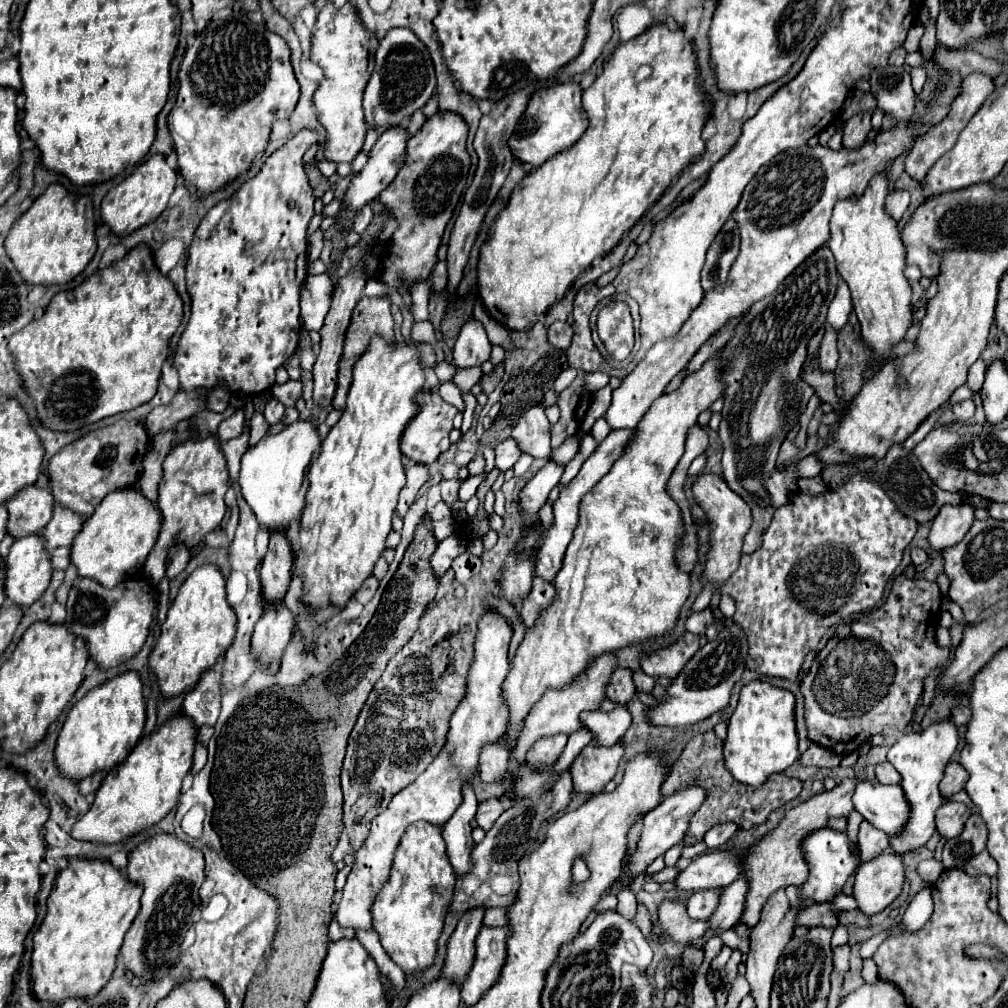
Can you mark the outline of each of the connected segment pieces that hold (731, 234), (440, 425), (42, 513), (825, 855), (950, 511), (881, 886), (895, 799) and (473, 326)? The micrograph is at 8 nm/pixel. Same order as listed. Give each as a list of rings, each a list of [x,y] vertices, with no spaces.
[[[728,218],[728,222],[716,234],[716,238],[706,254],[706,264],[700,274],[700,282],[702,282],[704,292],[712,290],[716,284],[726,280],[730,266],[734,264],[738,252],[740,252],[738,224],[734,222],[734,218]]]
[[[420,392],[416,396],[416,404],[418,404],[420,412],[416,412],[416,416],[410,420],[408,430],[402,432],[400,448],[402,448],[402,454],[406,454],[410,460],[414,460],[418,464],[432,464],[442,452],[446,452],[450,448],[452,420],[458,410],[452,404],[444,402],[438,392]]]
[[[30,486],[18,496],[14,496],[8,504],[8,534],[18,538],[40,534],[42,528],[50,522],[54,500],[50,488]]]
[[[828,826],[810,832],[804,838],[802,856],[810,868],[810,874],[808,880],[798,886],[798,896],[802,900],[814,900],[814,902],[830,902],[842,890],[844,882],[852,876],[852,870],[856,870],[856,858],[858,858],[846,832],[838,832]]]
[[[958,504],[958,506],[944,506],[936,514],[928,544],[934,552],[942,552],[944,548],[954,546],[964,538],[964,534],[970,530],[974,522],[974,508],[970,504]]]
[[[884,852],[878,858],[864,862],[854,878],[852,896],[858,902],[858,910],[866,916],[874,916],[890,906],[904,884],[904,862],[892,852]]]
[[[860,782],[854,790],[854,808],[878,830],[900,832],[908,820],[908,802],[898,784]]]
[[[472,318],[460,330],[460,336],[452,352],[452,364],[458,370],[482,366],[486,360],[490,360],[490,350],[492,350],[492,344],[488,340],[484,326]]]

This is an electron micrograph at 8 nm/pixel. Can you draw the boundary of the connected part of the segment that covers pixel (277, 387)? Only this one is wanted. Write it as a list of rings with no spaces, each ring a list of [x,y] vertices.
[[[288,380],[284,384],[274,384],[272,386],[272,396],[276,400],[280,400],[284,406],[294,406],[296,400],[302,396],[302,382],[294,382],[294,380]]]

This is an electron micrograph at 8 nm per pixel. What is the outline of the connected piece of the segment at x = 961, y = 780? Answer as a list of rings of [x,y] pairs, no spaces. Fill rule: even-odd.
[[[948,762],[948,768],[944,772],[944,778],[940,782],[940,794],[944,798],[954,796],[956,792],[964,790],[964,784],[968,780],[968,772],[958,762]]]

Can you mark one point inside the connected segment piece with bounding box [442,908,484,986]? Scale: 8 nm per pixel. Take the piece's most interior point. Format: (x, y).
(461, 946)

